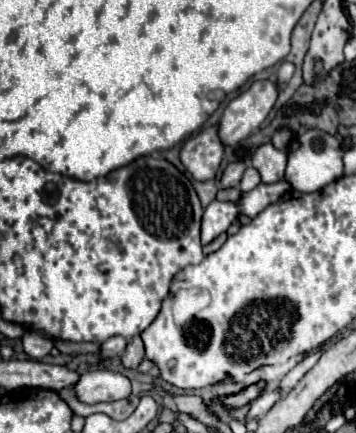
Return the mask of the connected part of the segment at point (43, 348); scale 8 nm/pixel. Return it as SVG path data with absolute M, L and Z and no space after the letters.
M30 330L24 334L22 344L24 344L24 352L34 360L42 360L54 348L54 342L50 338L44 338L42 334L36 334L36 332L30 332Z

